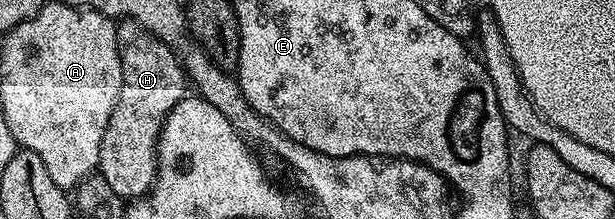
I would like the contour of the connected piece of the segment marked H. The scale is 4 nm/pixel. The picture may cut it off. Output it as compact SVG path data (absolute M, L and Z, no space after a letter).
M135 21L117 22L123 83L100 142L97 168L117 197L145 197L158 174L158 136L167 115L188 93L188 78L174 52Z

